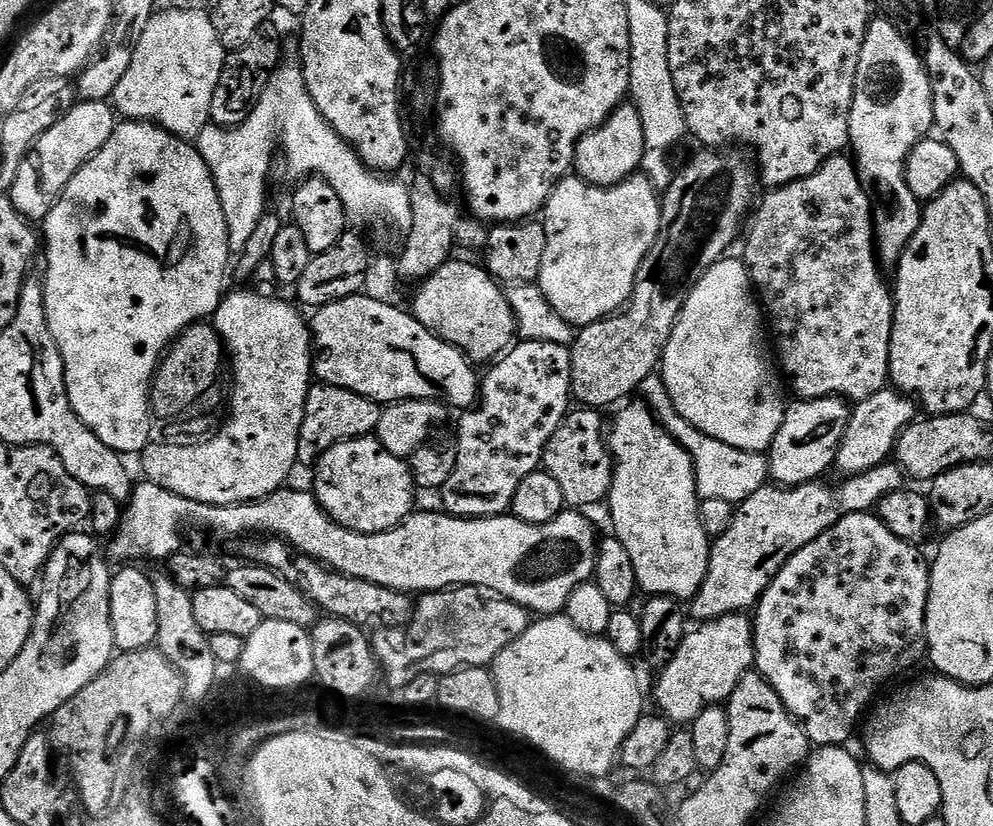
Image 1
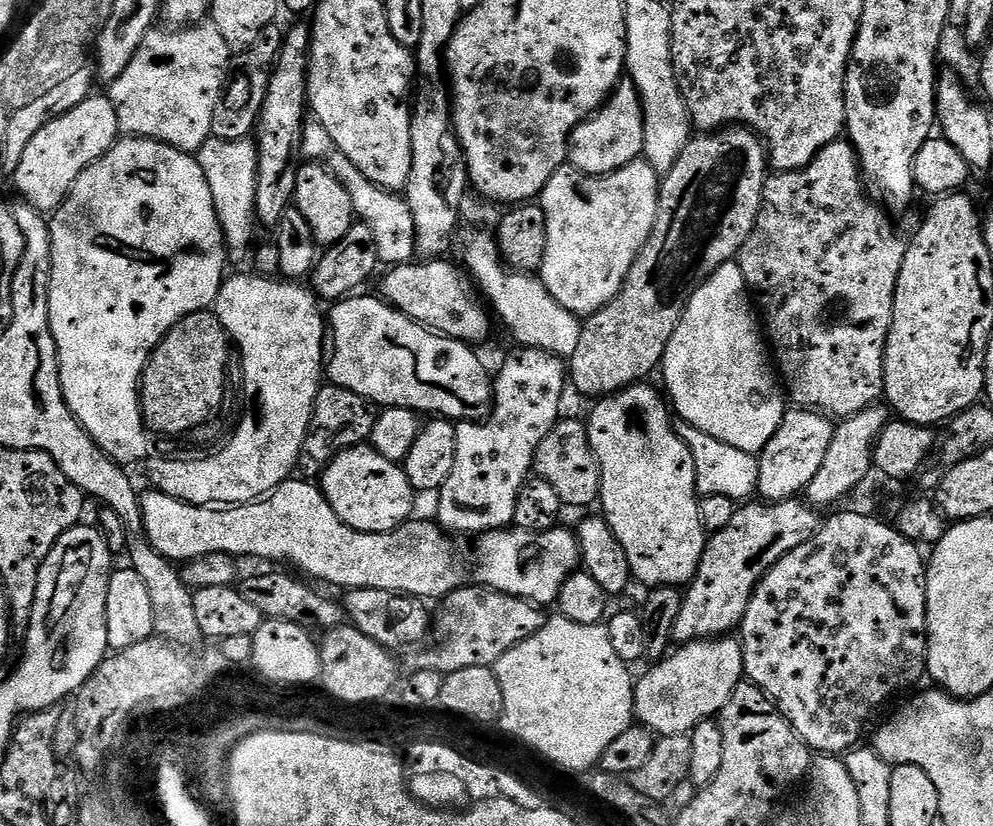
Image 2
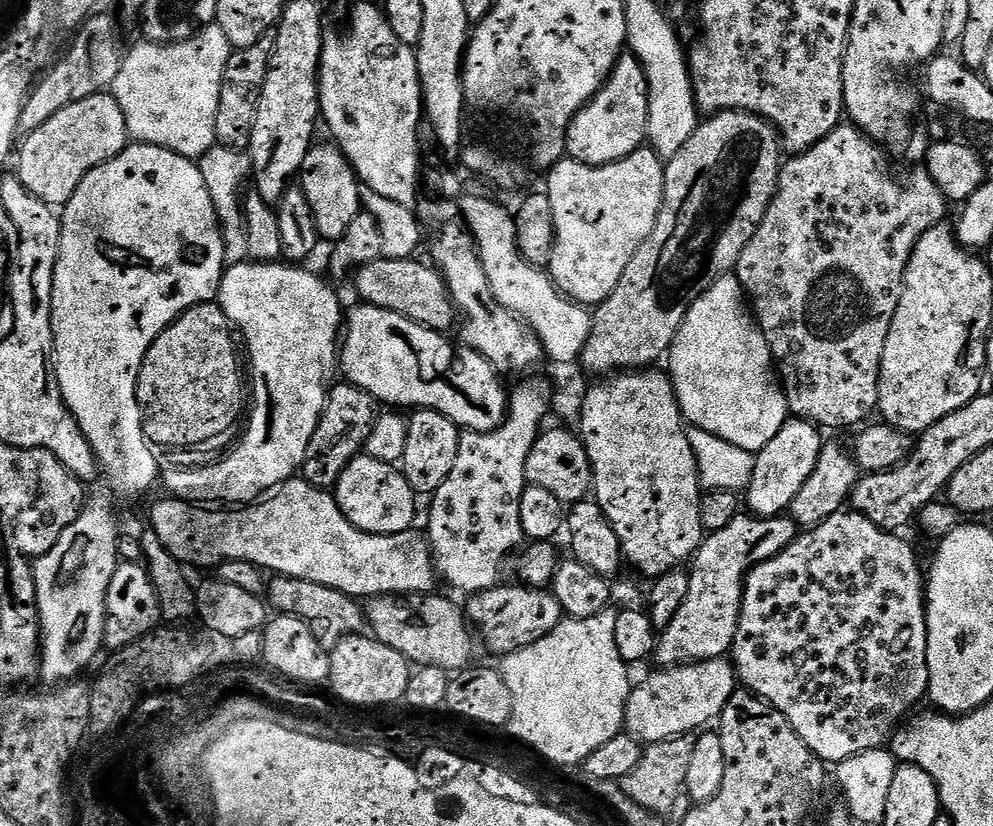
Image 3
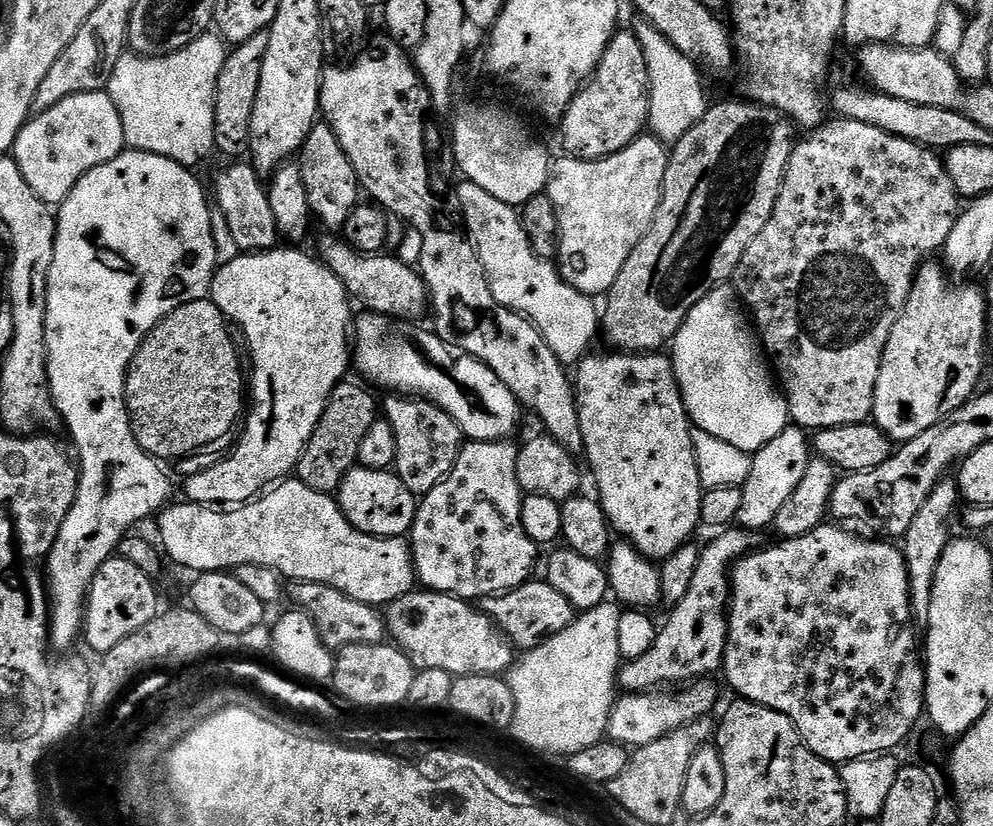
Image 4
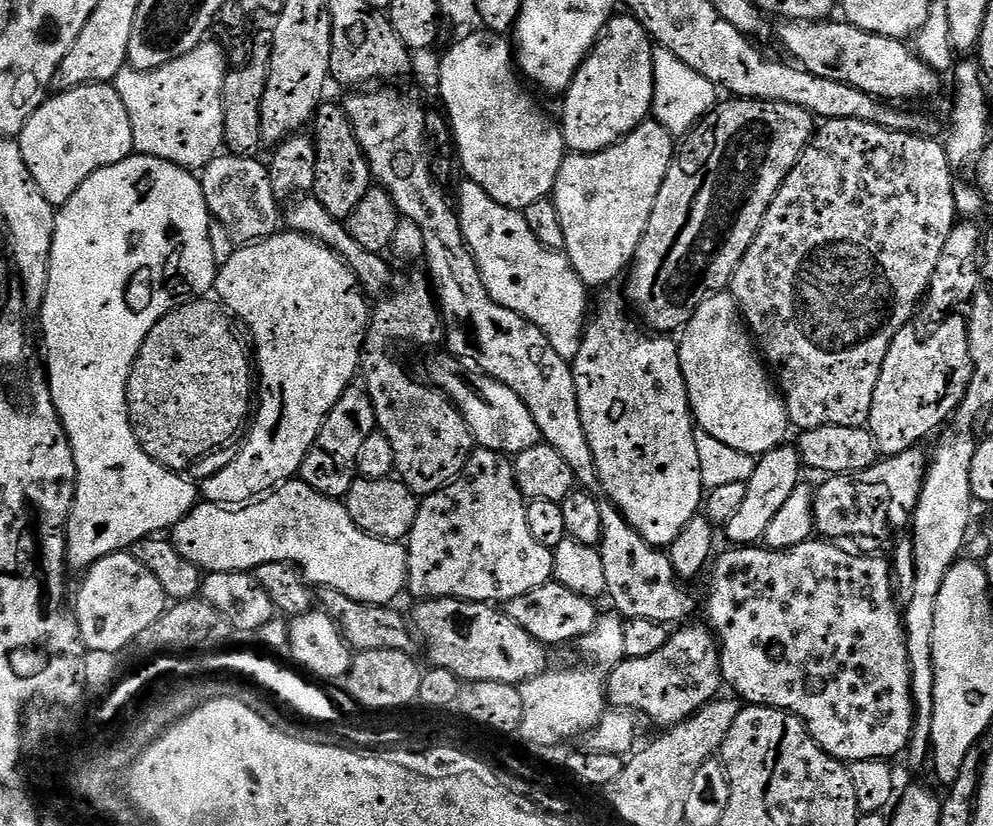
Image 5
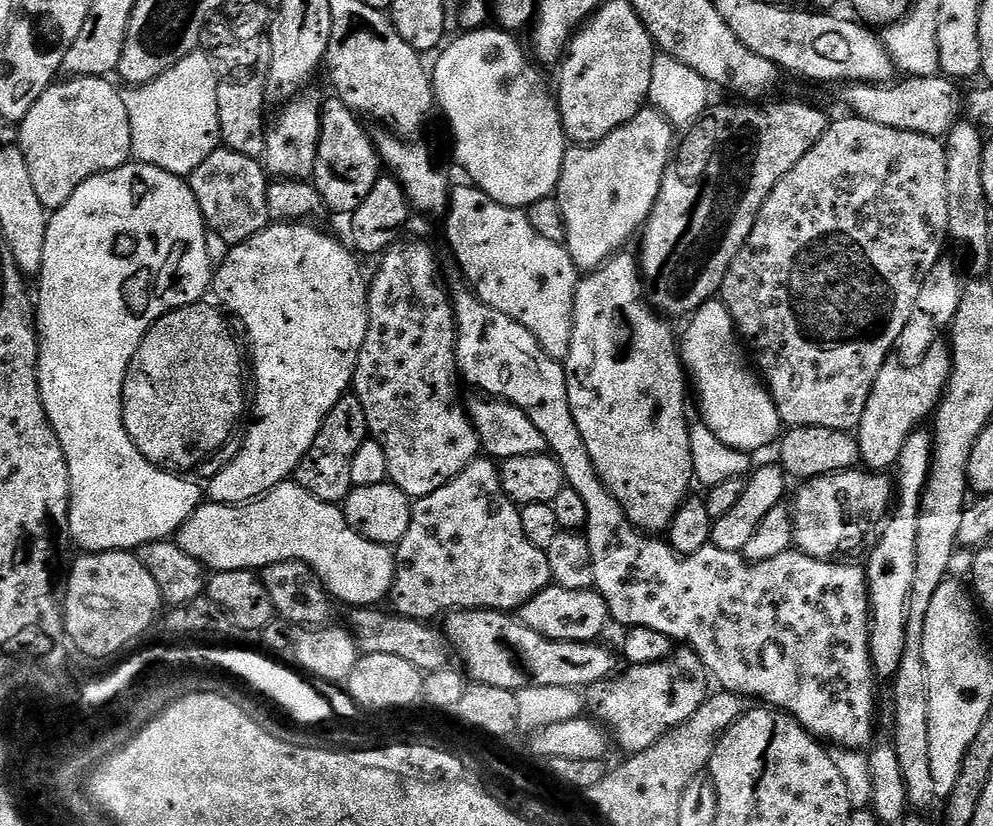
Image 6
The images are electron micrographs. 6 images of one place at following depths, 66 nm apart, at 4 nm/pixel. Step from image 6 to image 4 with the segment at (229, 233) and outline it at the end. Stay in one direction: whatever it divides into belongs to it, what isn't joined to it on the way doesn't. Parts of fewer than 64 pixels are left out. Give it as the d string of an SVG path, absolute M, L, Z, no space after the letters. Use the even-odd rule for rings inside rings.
M236 162L233 163L236 164L234 166L230 166L228 167L226 170L222 171L217 180L216 180L216 196L215 196L215 192L214 192L214 198L216 201L216 198L220 204L220 208L222 210L222 214L225 218L224 224L225 227L228 227L228 229L231 232L231 238L232 238L232 244L235 247L239 247L237 248L241 253L247 254L249 252L262 252L262 251L268 251L271 248L275 248L277 247L277 244L279 243L280 240L280 235L279 232L277 230L277 223L274 222L274 212L270 207L270 202L269 202L269 196L268 196L268 192L267 192L267 187L265 186L263 177L261 177L260 175L258 175L258 173L256 172L255 168L253 168L249 163L246 162Z

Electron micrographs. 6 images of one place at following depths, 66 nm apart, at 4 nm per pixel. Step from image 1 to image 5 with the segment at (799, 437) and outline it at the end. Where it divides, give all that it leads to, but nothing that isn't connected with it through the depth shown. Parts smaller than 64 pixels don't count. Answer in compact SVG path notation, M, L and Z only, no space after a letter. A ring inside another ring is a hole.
M781 446L773 452L759 457L756 462L754 474L746 484L746 498L742 507L736 511L734 518L726 525L728 544L732 546L756 546L763 541L766 526L770 526L770 518L782 510L786 498L794 494L794 490L802 483L802 465L800 453L795 447Z

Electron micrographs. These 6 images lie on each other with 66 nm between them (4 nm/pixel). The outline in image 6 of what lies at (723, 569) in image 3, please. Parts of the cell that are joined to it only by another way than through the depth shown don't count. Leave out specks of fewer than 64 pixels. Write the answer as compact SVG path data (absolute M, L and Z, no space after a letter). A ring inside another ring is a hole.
M687 646L673 651L662 662L634 664L625 669L624 673L621 671L607 680L591 684L586 690L586 708L628 754L654 746L658 738L682 726L682 722L686 722L710 695L708 668Z

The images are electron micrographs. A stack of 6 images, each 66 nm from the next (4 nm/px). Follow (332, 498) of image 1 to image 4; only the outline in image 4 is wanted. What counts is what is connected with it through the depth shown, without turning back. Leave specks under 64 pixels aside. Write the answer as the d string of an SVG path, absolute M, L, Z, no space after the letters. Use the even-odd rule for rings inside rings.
M359 466L351 468L340 484L338 503L342 514L367 536L407 537L416 517L418 498L400 481L395 471L383 468L370 470Z

